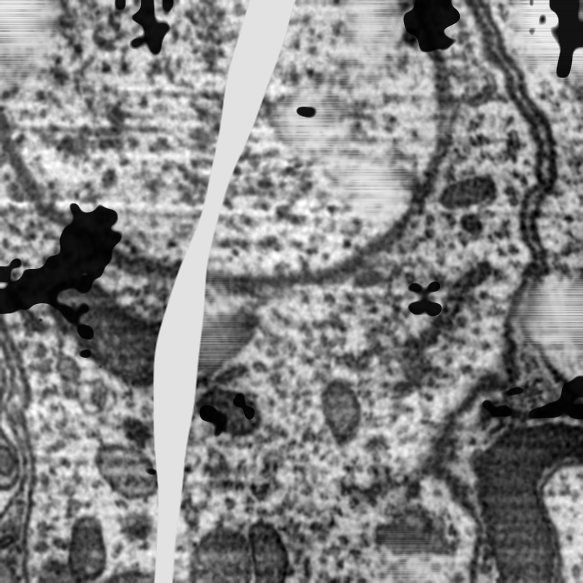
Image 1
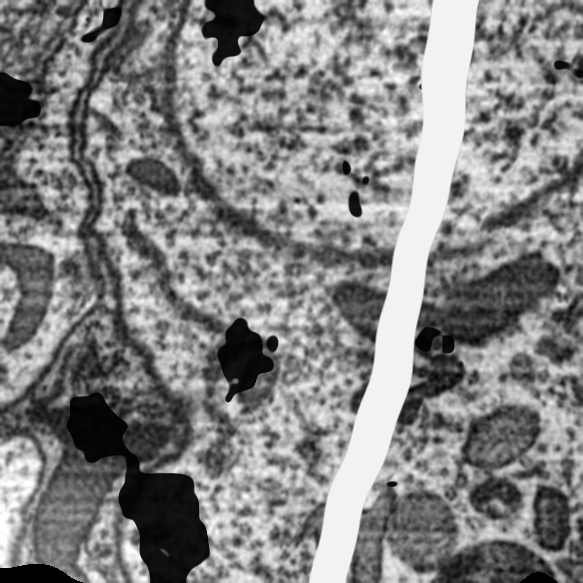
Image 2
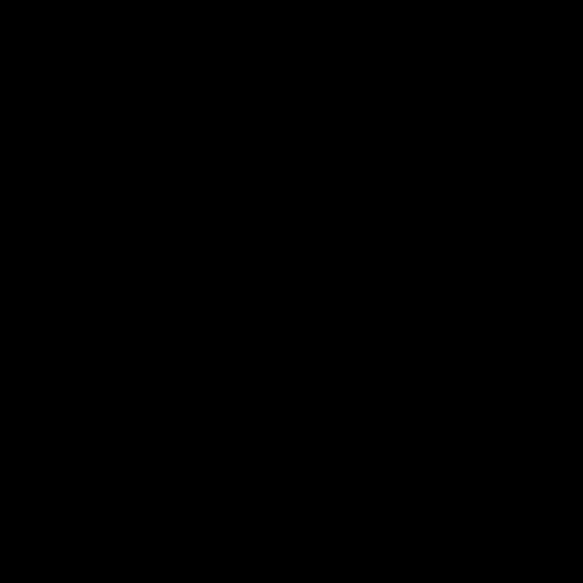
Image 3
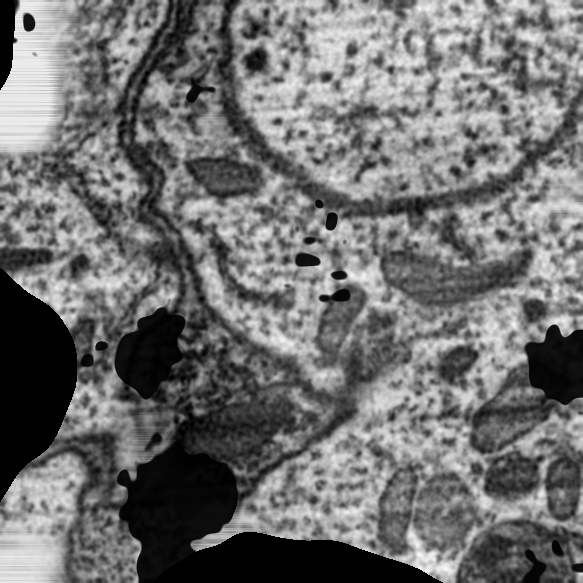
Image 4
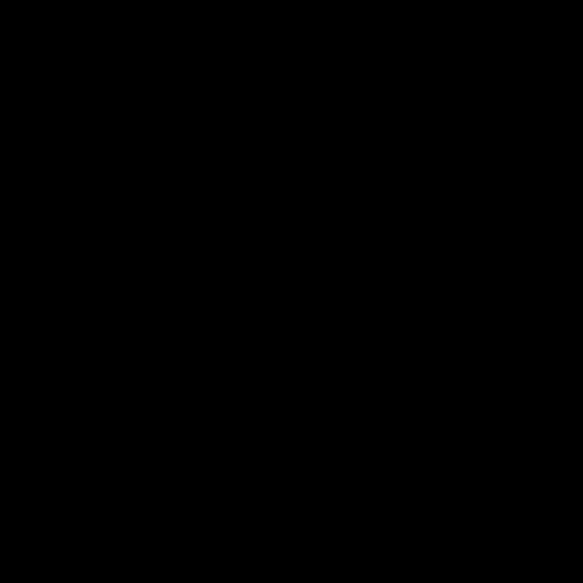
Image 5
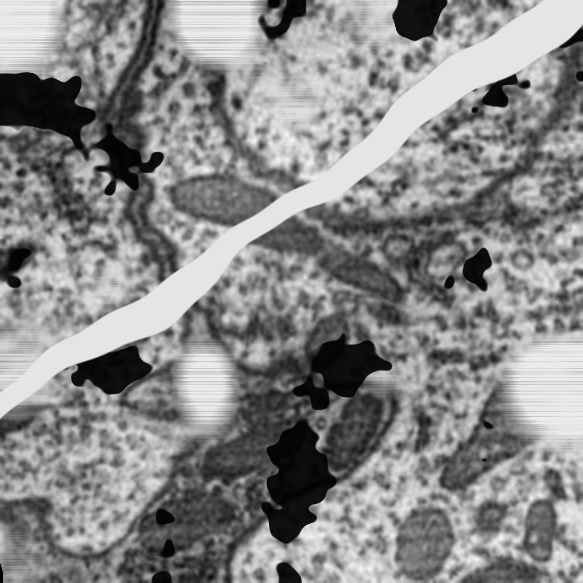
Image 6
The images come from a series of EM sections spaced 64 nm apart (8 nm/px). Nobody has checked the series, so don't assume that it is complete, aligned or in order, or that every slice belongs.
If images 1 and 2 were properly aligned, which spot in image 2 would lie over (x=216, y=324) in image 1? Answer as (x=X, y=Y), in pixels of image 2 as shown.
(x=425, y=315)

